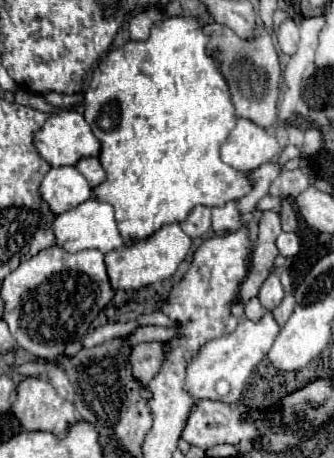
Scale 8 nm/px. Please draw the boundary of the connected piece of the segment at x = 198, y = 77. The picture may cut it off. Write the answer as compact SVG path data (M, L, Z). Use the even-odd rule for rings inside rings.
M196 16L158 20L148 40L130 40L102 58L92 74L90 88L84 92L86 122L102 142L98 160L108 174L106 180L94 188L94 198L114 206L118 230L124 238L148 238L164 224L184 222L198 204L208 208L224 206L226 202L244 198L254 188L246 172L234 170L220 160L220 146L238 118L234 114L228 82L220 72L220 62L216 54L208 52L212 36L202 32L204 26L206 22Z

